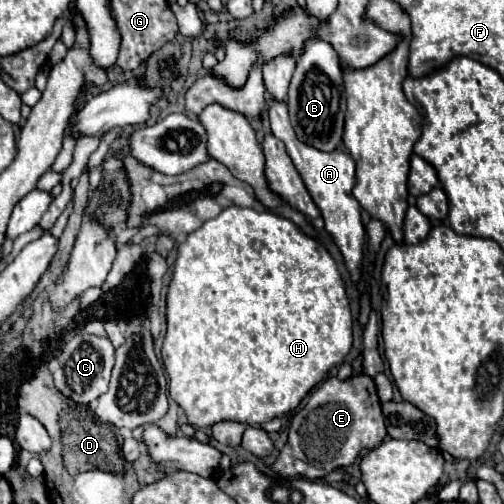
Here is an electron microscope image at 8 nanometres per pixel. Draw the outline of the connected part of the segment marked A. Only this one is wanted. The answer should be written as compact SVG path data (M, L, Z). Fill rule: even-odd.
M269 101L269 121L271 121L271 131L277 139L281 139L287 147L289 157L293 159L299 175L305 181L305 187L309 189L315 205L321 209L321 215L325 219L325 229L327 233L335 239L337 247L341 249L347 269L351 271L351 279L359 279L359 265L363 259L363 243L365 243L365 227L361 223L361 207L351 195L351 189L355 185L355 161L349 153L335 149L331 153L323 153L319 149L311 149L311 145L303 145L295 137L295 131L291 129L289 115L287 115L287 105L279 101Z

